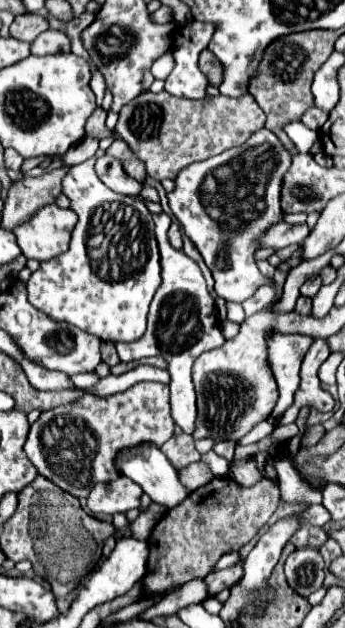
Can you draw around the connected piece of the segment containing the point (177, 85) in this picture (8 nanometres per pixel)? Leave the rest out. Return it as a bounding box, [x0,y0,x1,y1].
[164,21,214,99]

